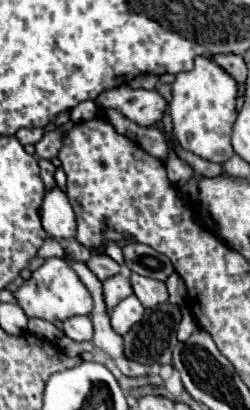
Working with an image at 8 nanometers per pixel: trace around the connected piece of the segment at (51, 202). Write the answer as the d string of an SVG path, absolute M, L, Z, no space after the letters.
M56 186L44 196L44 230L54 238L74 238L76 236L76 216L66 198L66 194Z

